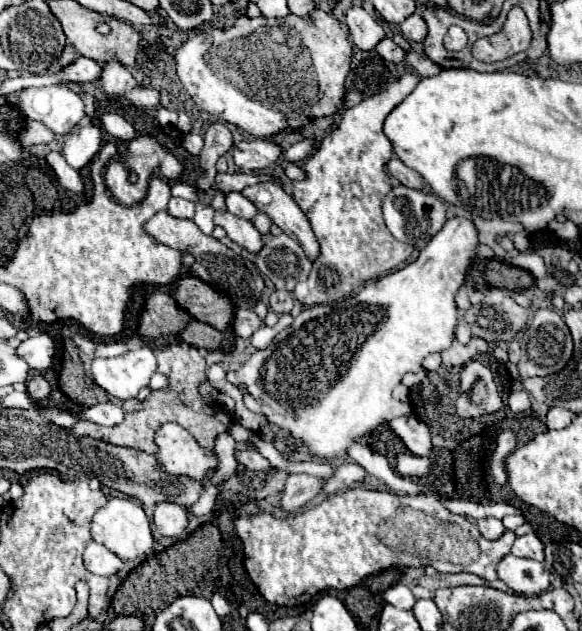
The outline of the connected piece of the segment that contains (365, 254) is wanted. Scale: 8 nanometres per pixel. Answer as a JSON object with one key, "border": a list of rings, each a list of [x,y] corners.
{"border":[[[405,73],[385,91],[347,109],[317,151],[301,163],[305,179],[293,181],[293,199],[311,223],[319,243],[319,257],[313,261],[309,279],[297,283],[293,291],[299,303],[311,307],[341,301],[369,279],[395,271],[411,257],[413,247],[393,239],[383,221],[383,199],[391,191],[391,177],[385,173],[385,163],[393,153],[393,145],[383,133],[383,123],[417,83],[417,75]]]}

